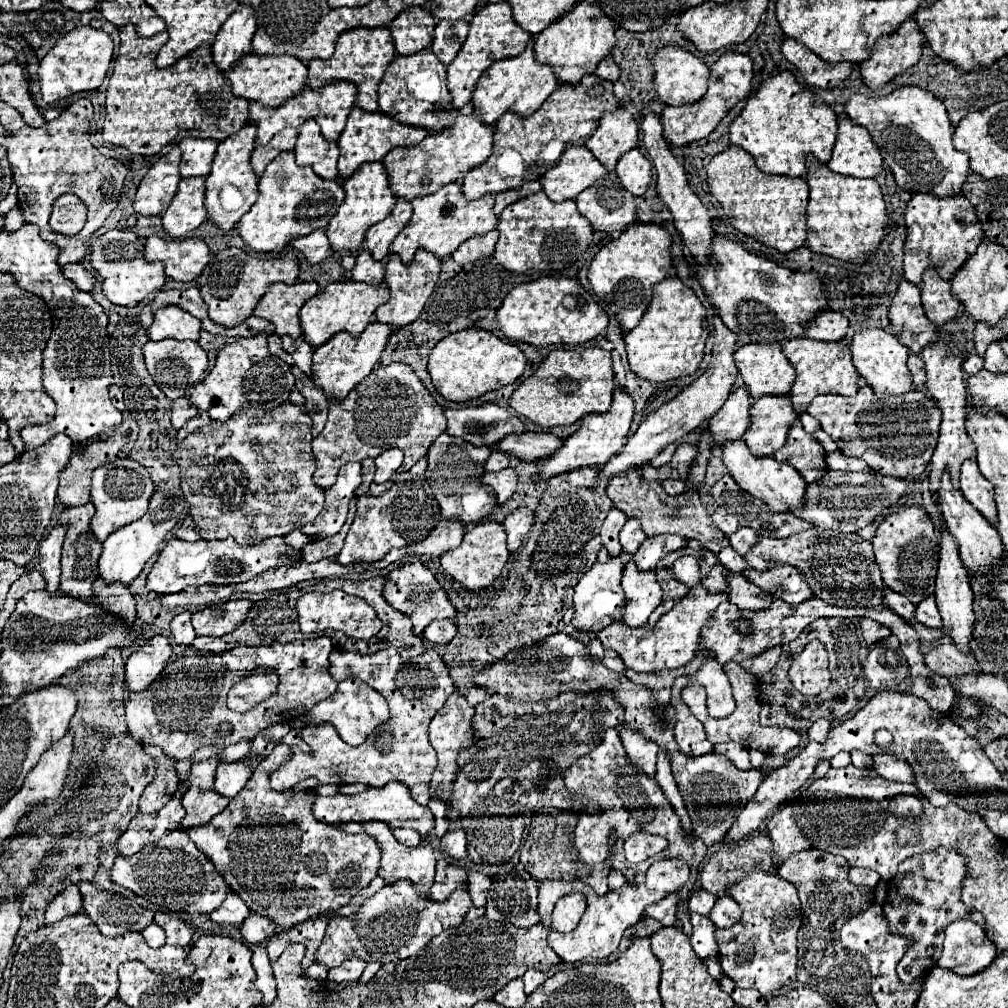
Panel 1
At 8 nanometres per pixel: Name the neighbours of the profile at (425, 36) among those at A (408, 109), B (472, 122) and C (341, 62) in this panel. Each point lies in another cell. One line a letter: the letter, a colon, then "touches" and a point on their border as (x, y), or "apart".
A: touches (413, 52)
B: apart
C: touches (392, 39)

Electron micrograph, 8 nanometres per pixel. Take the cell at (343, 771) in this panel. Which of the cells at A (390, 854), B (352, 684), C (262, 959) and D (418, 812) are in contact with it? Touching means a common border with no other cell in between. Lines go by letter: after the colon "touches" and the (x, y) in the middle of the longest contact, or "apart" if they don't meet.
A: apart
B: touches (373, 729)
C: apart
D: touches (405, 786)

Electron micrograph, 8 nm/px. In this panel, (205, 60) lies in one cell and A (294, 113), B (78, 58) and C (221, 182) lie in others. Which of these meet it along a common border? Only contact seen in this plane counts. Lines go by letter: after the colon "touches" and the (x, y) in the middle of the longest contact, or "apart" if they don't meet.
A: touches (248, 110)
B: touches (110, 68)
C: touches (240, 128)

